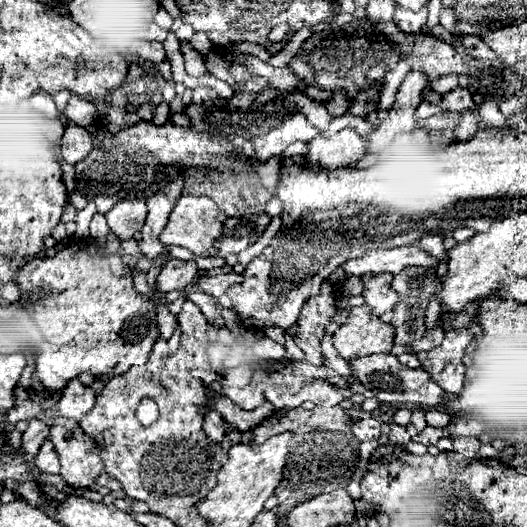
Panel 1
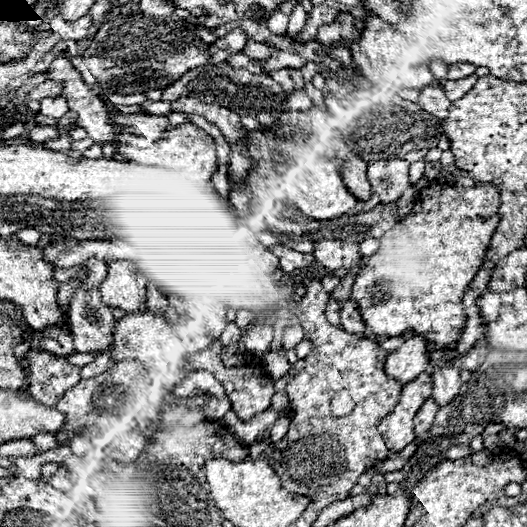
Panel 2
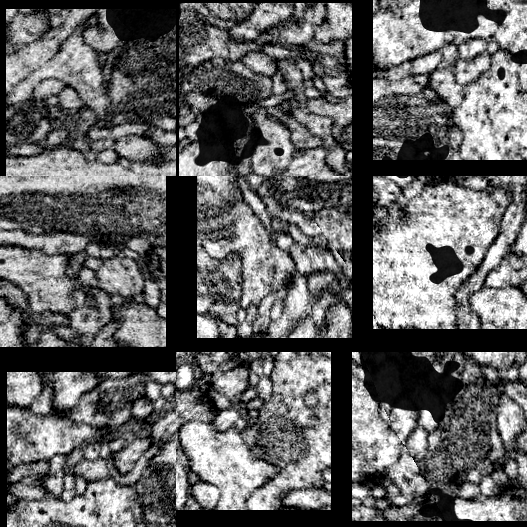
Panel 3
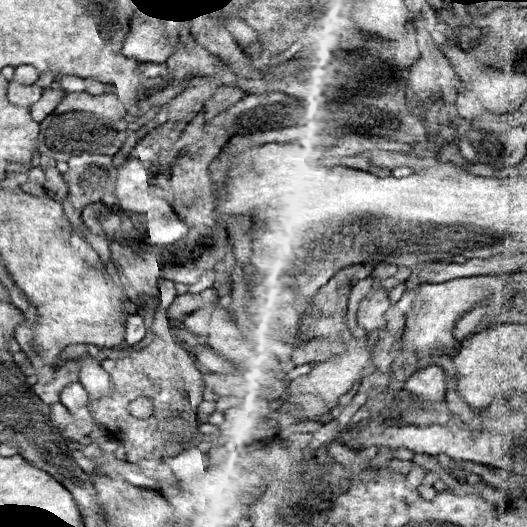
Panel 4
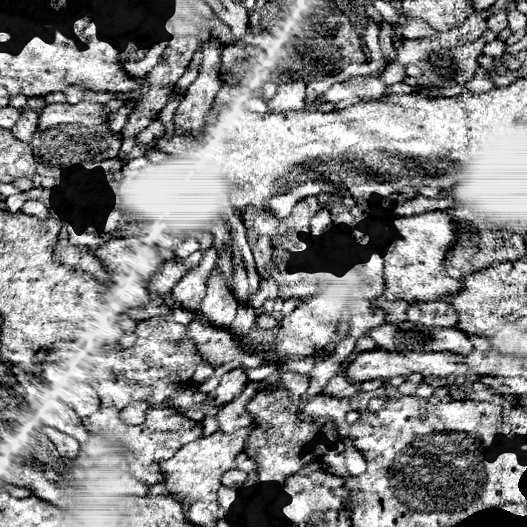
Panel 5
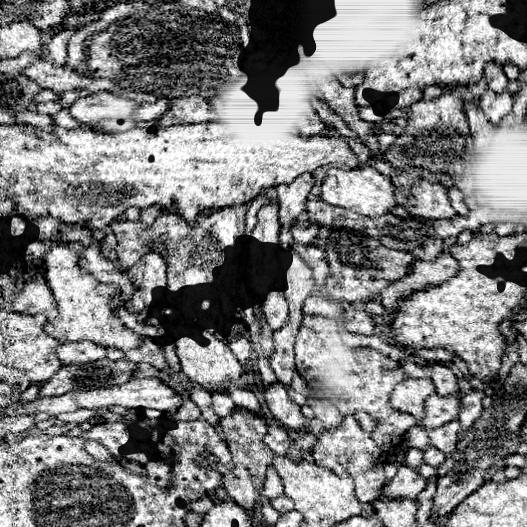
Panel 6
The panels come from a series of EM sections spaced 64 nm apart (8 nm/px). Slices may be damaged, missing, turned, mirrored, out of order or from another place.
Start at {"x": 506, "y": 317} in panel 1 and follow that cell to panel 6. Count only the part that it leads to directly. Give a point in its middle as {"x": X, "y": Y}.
{"x": 18, "y": 342}

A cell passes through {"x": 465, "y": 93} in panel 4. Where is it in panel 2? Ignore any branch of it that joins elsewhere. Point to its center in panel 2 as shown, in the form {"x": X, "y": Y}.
{"x": 50, "y": 88}

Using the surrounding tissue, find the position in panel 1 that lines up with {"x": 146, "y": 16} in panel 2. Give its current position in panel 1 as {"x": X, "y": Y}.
{"x": 342, "y": 24}

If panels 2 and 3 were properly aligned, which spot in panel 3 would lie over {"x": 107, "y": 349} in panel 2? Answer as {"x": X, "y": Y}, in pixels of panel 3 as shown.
{"x": 107, "y": 329}

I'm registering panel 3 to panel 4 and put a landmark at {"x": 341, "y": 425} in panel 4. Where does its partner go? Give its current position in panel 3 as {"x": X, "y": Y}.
{"x": 148, "y": 416}

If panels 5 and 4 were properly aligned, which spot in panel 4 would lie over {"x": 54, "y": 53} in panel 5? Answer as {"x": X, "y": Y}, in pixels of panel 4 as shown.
{"x": 89, "y": 40}

